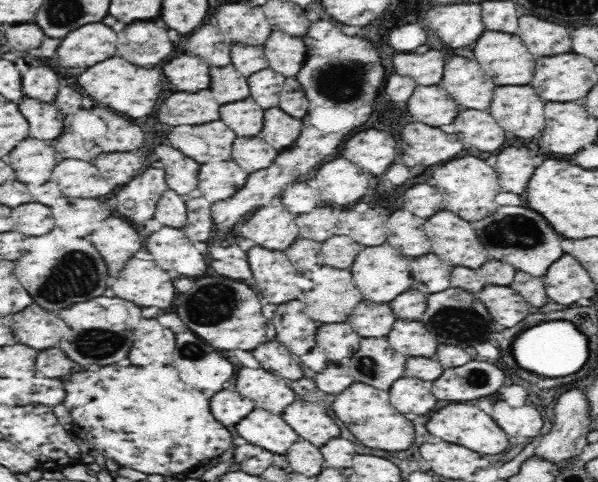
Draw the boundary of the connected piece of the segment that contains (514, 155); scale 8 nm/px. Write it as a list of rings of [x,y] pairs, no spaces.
[[[506,145],[497,153],[494,168],[500,178],[500,190],[522,194],[532,172],[542,164],[542,156],[528,148],[506,148]]]

